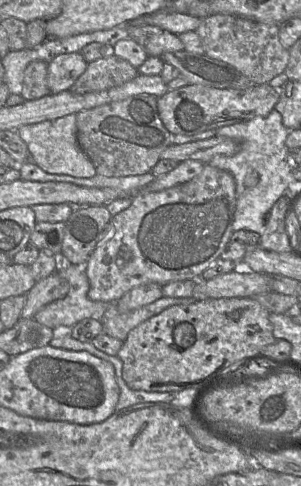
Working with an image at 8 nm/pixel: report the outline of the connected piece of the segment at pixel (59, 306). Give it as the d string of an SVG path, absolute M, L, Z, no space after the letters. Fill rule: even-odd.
M61 262L56 272L69 283L69 292L64 298L53 301L40 309L34 316L36 321L54 330L59 326L73 327L76 323L88 318L101 320L110 303L92 301L88 298L90 283L85 265L63 264Z

